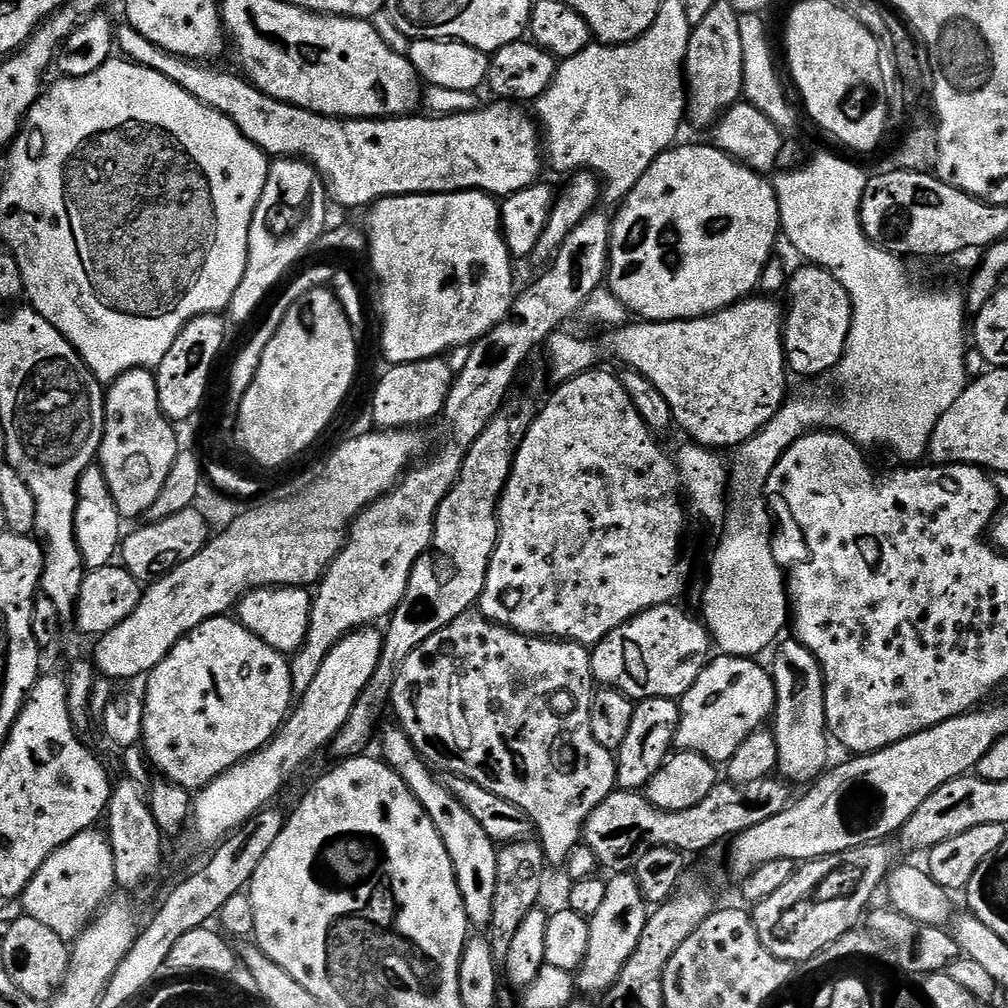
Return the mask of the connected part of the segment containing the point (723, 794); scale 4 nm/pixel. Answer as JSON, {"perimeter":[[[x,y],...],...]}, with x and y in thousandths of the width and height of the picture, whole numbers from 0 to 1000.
{"perimeter":[[[769,769],[739,778],[711,776],[692,800],[672,806],[650,802],[638,785],[612,784],[600,792],[585,812],[581,812],[577,836],[588,844],[596,862],[604,861],[607,867],[623,867],[647,841],[668,841],[678,847],[698,845],[713,833],[722,835],[736,828],[744,823],[744,819],[756,819],[760,812],[768,812],[768,808],[787,797],[788,789],[781,781],[785,782]]]}

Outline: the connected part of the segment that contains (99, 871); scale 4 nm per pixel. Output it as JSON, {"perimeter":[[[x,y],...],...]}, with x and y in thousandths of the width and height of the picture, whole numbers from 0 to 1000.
{"perimeter":[[[87,822],[63,836],[50,851],[46,851],[46,855],[42,855],[38,867],[34,867],[24,884],[24,907],[34,911],[34,915],[42,915],[42,919],[53,923],[69,937],[90,918],[115,878],[113,849],[107,830],[102,824]]]}

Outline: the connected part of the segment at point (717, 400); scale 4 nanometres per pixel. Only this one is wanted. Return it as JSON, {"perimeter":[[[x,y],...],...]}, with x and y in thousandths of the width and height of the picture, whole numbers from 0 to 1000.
{"perimeter":[[[747,292],[739,297],[733,298],[731,302],[726,302],[722,306],[717,306],[714,310],[703,310],[701,313],[692,313],[689,317],[656,317],[654,319],[624,319],[618,325],[604,328],[603,334],[599,337],[599,345],[611,357],[616,357],[619,363],[626,368],[637,371],[637,375],[645,375],[649,383],[653,383],[653,388],[661,394],[661,399],[665,399],[667,416],[672,426],[683,432],[684,438],[689,438],[695,444],[705,444],[707,446],[719,446],[718,444],[733,445],[734,441],[742,439],[751,429],[755,429],[772,411],[780,400],[778,388],[782,385],[783,370],[780,368],[780,358],[778,349],[778,318],[779,311],[776,306],[769,302],[769,297],[759,296],[754,292]]]}

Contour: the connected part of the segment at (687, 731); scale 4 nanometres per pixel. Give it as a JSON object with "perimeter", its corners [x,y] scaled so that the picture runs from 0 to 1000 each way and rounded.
{"perimeter":[[[711,650],[711,655],[703,654],[698,664],[692,669],[688,681],[674,695],[675,717],[671,719],[672,743],[681,746],[691,746],[711,760],[721,759],[722,754],[740,736],[746,726],[753,726],[763,717],[764,711],[770,705],[770,678],[766,676],[765,666],[758,663],[749,654],[740,651]]]}

